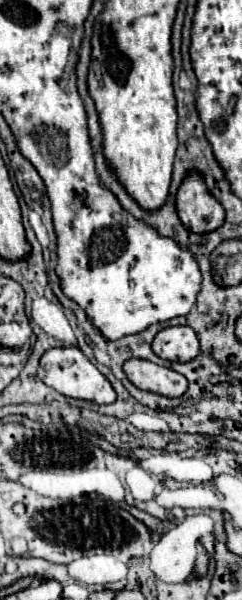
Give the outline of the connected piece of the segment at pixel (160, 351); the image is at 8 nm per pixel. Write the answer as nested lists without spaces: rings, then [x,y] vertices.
[[[178,325],[178,327],[162,329],[152,341],[152,351],[160,359],[166,359],[172,363],[186,363],[198,355],[200,345],[198,345],[196,333],[190,327]]]

